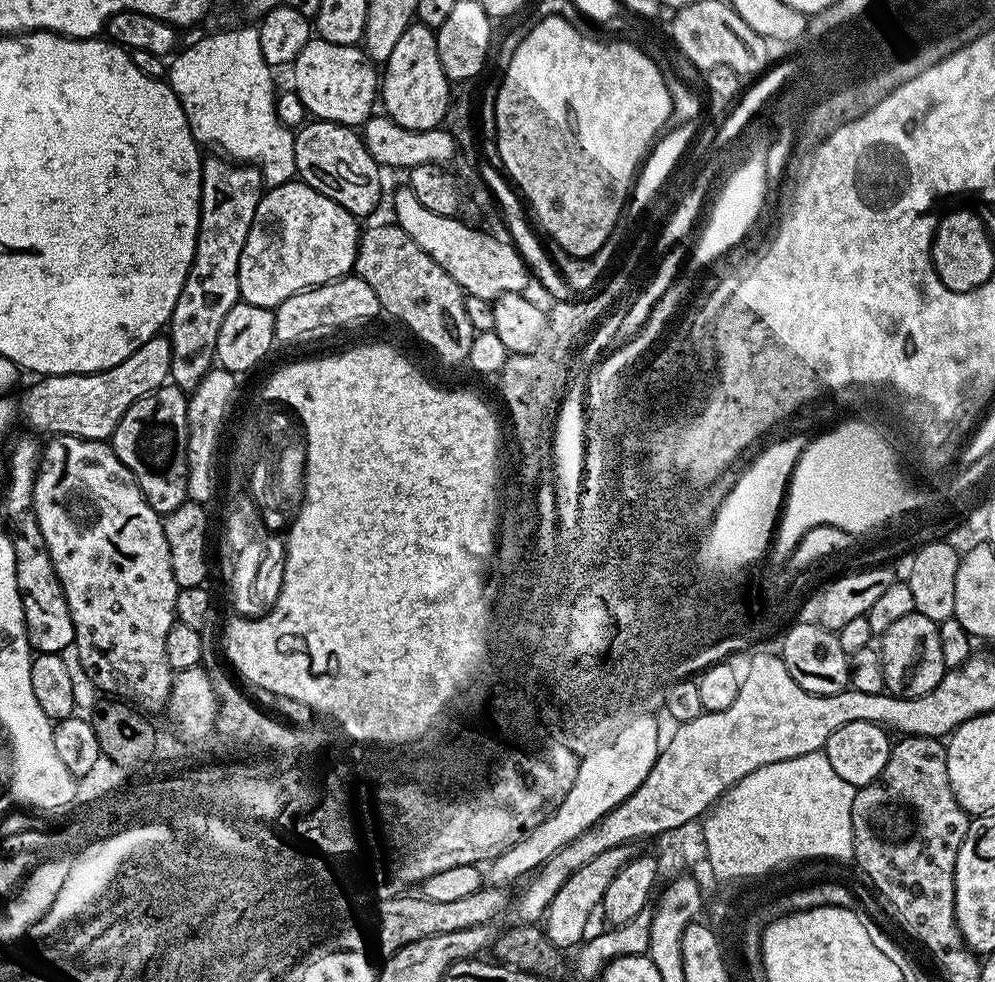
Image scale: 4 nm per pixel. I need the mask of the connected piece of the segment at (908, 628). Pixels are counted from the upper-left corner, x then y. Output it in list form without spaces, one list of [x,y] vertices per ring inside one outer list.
[[[914,611],[906,614],[906,618],[898,618],[898,622],[894,622],[890,626],[890,630],[886,630],[886,634],[879,637],[878,651],[882,658],[884,686],[891,695],[901,696],[907,700],[918,698],[919,696],[925,696],[927,692],[932,692],[934,686],[938,686],[938,682],[942,682],[946,669],[942,662],[940,626],[937,621],[926,618],[926,614]]]

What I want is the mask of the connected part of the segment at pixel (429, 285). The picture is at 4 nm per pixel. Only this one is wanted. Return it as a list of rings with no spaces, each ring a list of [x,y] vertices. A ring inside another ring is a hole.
[[[376,224],[361,231],[354,272],[378,294],[378,302],[385,313],[401,320],[446,363],[463,365],[467,361],[477,330],[466,312],[466,293],[399,224]]]

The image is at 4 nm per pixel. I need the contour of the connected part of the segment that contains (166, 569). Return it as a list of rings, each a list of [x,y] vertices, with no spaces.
[[[53,435],[49,444],[43,445],[40,462],[36,469],[32,505],[38,522],[38,530],[42,530],[42,538],[46,542],[46,550],[50,554],[50,562],[54,562],[54,570],[58,574],[58,582],[62,582],[62,590],[66,594],[66,606],[70,606],[70,616],[74,618],[76,630],[76,649],[78,658],[82,658],[82,670],[90,674],[94,686],[101,693],[112,698],[119,698],[141,709],[163,709],[171,694],[174,669],[166,656],[166,634],[170,634],[172,625],[177,623],[175,600],[177,594],[174,570],[170,566],[170,546],[166,546],[166,534],[161,513],[156,512],[146,502],[140,488],[133,480],[130,470],[122,466],[120,459],[114,454],[111,443],[102,440],[83,440],[77,436]]]

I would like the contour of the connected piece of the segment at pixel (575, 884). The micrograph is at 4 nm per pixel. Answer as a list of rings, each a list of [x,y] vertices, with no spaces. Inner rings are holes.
[[[632,844],[614,846],[610,850],[598,854],[598,858],[590,858],[590,862],[586,862],[586,866],[582,866],[574,874],[570,874],[570,878],[566,878],[562,890],[558,890],[558,894],[554,894],[542,920],[543,931],[550,943],[555,944],[561,950],[567,950],[571,944],[572,948],[585,939],[584,927],[587,926],[592,911],[595,908],[597,911],[603,905],[606,886],[610,886],[614,874],[618,874],[618,870],[622,870],[622,866],[626,866],[633,860],[634,851],[632,852],[632,850],[634,850]]]

